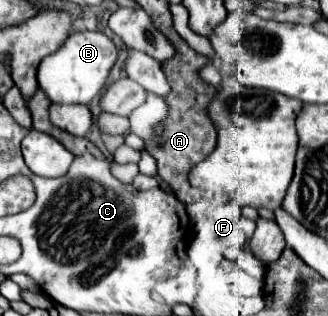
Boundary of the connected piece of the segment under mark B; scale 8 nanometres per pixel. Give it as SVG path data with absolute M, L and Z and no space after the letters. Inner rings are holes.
M76 32L64 42L58 52L40 62L38 84L54 104L90 104L104 88L116 60L118 48L106 34Z

